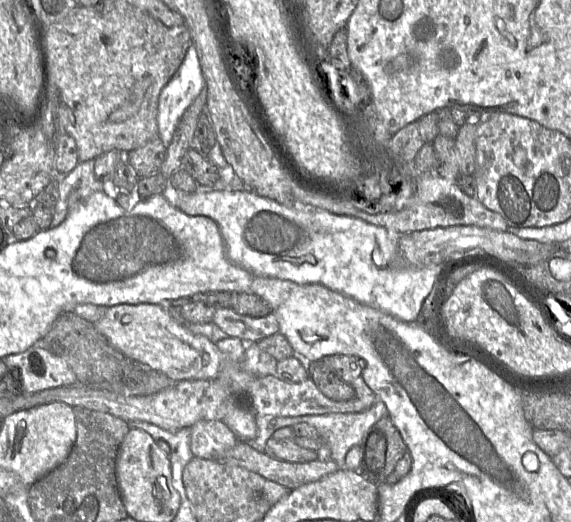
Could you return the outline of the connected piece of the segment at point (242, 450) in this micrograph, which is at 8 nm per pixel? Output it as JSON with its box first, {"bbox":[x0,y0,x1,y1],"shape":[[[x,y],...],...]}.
{"bbox":[221,441,338,490],"shape":[[[238,441],[224,454],[221,461],[252,471],[289,490],[317,481],[338,470],[338,466],[331,459],[326,462],[318,459],[306,463],[285,462],[257,451],[250,442],[244,441]]]}

